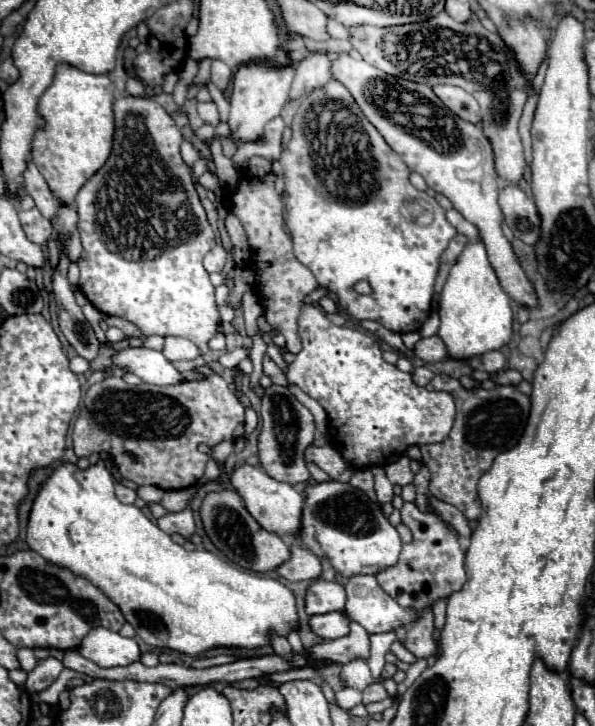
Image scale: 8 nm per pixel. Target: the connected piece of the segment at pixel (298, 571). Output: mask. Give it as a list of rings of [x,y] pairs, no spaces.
[[[293,544],[291,558],[285,564],[281,564],[277,572],[289,582],[315,580],[321,576],[321,560],[315,554],[311,554],[309,550],[301,548],[299,544]]]

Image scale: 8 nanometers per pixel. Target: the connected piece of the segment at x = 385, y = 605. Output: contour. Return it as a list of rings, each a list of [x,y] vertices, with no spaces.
[[[351,576],[345,590],[347,616],[361,624],[369,634],[389,632],[419,618],[415,610],[401,608],[391,596],[387,596],[375,582],[375,576]]]

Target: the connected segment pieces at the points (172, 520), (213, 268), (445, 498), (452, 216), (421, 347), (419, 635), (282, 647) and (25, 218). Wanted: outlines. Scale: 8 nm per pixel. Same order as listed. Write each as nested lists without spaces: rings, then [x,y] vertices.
[[[187,506],[181,512],[165,514],[163,518],[157,520],[157,526],[167,534],[181,534],[185,540],[191,540],[191,536],[195,534],[195,520],[191,506]]]
[[[215,246],[203,260],[203,266],[207,272],[223,272],[223,266],[227,262],[227,252],[223,246]]]
[[[445,374],[435,376],[425,388],[427,390],[445,390],[445,392],[449,392],[453,396],[453,400],[457,404],[455,424],[453,424],[447,439],[442,443],[420,447],[421,461],[427,465],[430,473],[432,473],[431,480],[429,480],[429,492],[437,500],[459,508],[465,514],[467,520],[477,520],[479,514],[481,514],[481,502],[479,502],[479,496],[477,496],[477,482],[491,468],[493,458],[497,454],[513,448],[519,442],[519,438],[523,434],[523,416],[525,416],[525,422],[527,422],[527,416],[529,416],[529,396],[521,394],[515,386],[495,386],[493,390],[483,390],[483,388],[467,390],[467,388],[461,386],[459,380],[455,380],[451,376],[445,376]]]
[[[449,210],[447,212],[447,220],[455,226],[455,230],[463,236],[467,236],[469,240],[479,240],[479,228],[475,228],[471,222],[467,222],[457,210]]]
[[[431,336],[431,338],[421,338],[415,344],[415,356],[425,360],[425,362],[439,362],[439,360],[449,360],[451,356],[447,354],[445,342],[439,336]]]
[[[431,608],[421,614],[421,618],[415,622],[415,626],[407,632],[405,648],[413,652],[417,658],[429,658],[437,652],[437,646],[433,642],[433,612]]]
[[[269,632],[269,640],[271,640],[271,648],[275,650],[275,654],[283,656],[285,660],[291,658],[291,646],[289,646],[287,638],[283,638],[283,636],[275,634],[275,632]]]
[[[33,208],[29,212],[21,210],[19,220],[21,220],[21,226],[31,242],[45,246],[53,238],[53,224],[47,218],[43,218],[37,208]]]

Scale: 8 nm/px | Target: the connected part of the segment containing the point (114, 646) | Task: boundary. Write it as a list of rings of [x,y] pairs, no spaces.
[[[103,626],[89,630],[87,638],[83,638],[77,652],[87,660],[99,664],[101,668],[127,666],[139,660],[139,654],[141,654],[133,638],[125,638],[119,632],[107,630]]]

